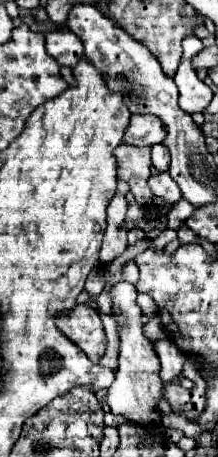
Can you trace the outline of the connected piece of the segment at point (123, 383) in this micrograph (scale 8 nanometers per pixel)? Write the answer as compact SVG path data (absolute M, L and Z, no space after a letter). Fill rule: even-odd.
M123 282L115 284L107 290L113 308L113 318L119 324L119 366L115 370L115 382L107 390L107 404L111 406L113 414L123 414L129 422L139 422L143 426L151 426L155 434L161 434L161 430L155 428L155 424L161 422L161 416L157 414L155 406L159 402L159 390L163 388L163 380L159 378L159 358L149 342L149 338L143 334L143 312L137 304L137 290L133 284Z

